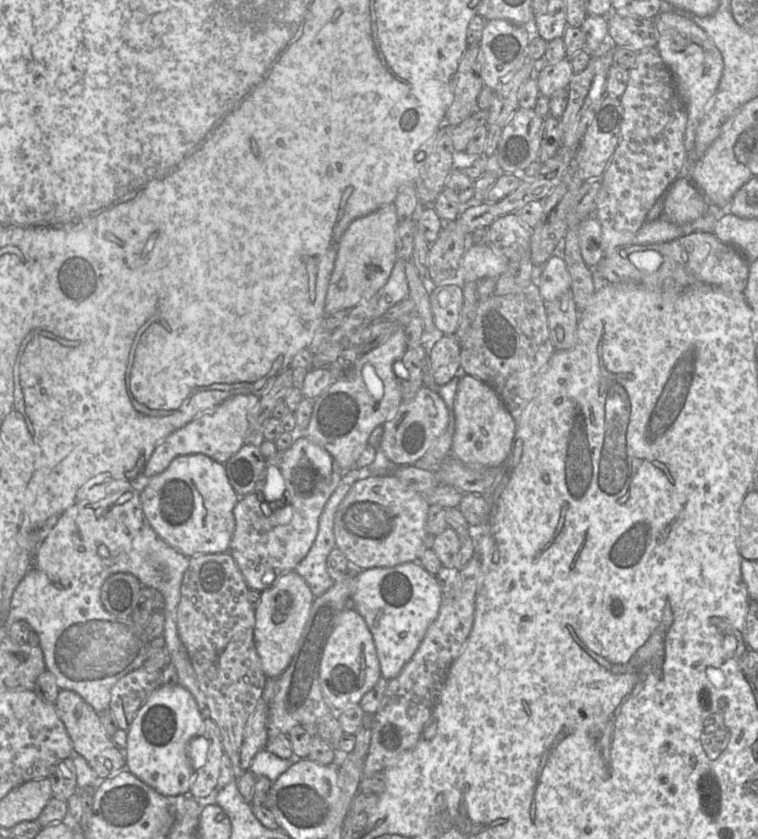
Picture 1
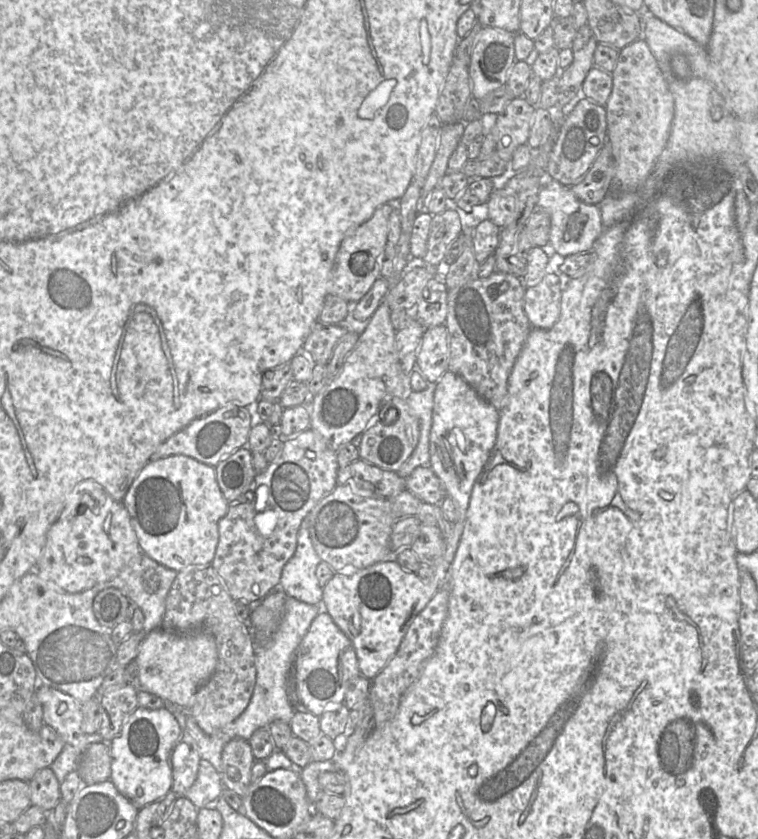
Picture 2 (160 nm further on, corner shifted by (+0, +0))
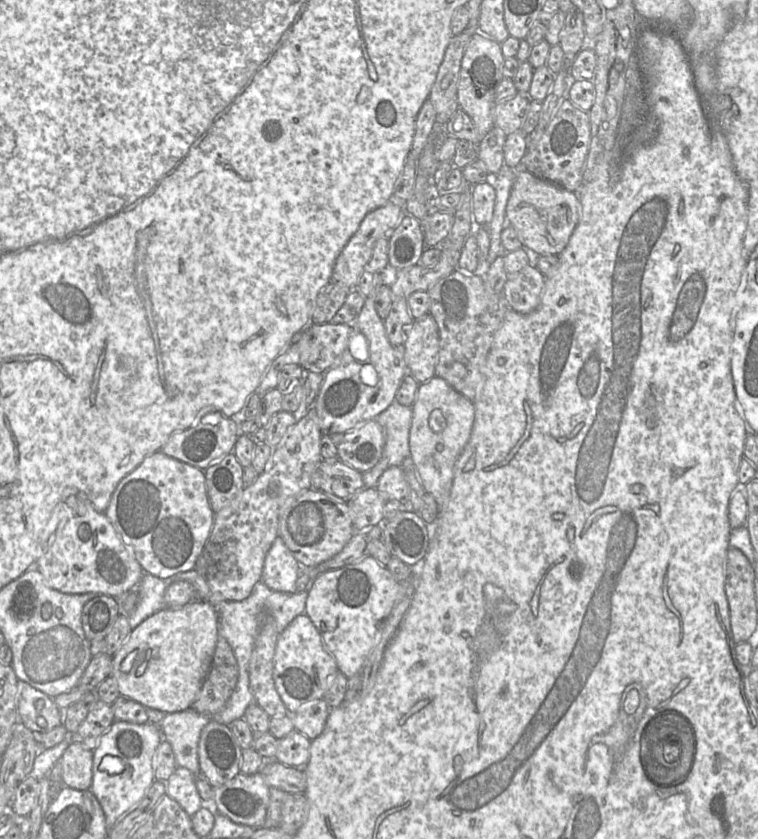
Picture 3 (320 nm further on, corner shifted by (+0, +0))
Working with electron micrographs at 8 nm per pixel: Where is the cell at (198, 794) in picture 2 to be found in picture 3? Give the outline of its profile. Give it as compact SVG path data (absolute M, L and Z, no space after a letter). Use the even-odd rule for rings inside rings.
M178 767L165 782L165 793L174 799L191 818L202 807L196 786L195 775L187 768Z

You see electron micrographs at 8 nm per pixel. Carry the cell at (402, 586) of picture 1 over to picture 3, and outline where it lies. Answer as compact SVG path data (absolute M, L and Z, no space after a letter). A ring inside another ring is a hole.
M373 557L321 573L306 600L305 614L311 619L328 650L336 660L338 672L348 678L359 673L377 642L377 633L399 596L401 584Z

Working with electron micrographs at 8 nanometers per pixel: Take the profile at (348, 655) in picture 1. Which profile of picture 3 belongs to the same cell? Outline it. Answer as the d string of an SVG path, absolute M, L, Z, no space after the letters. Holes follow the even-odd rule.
M305 613L294 618L278 635L273 660L273 679L288 713L296 711L307 702L323 699L331 677L337 672L335 658Z

